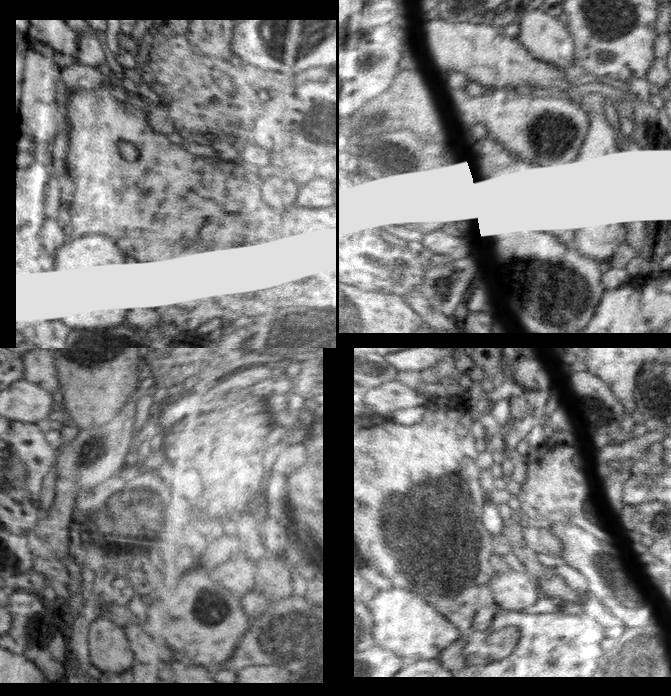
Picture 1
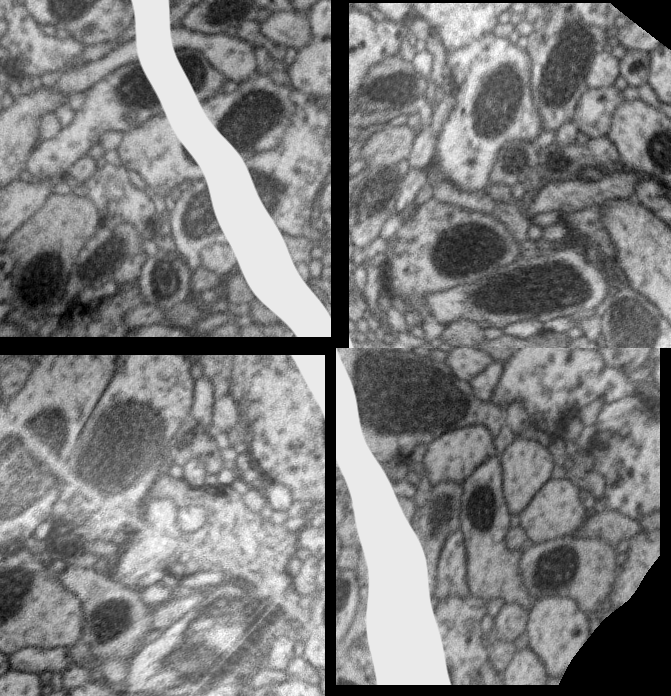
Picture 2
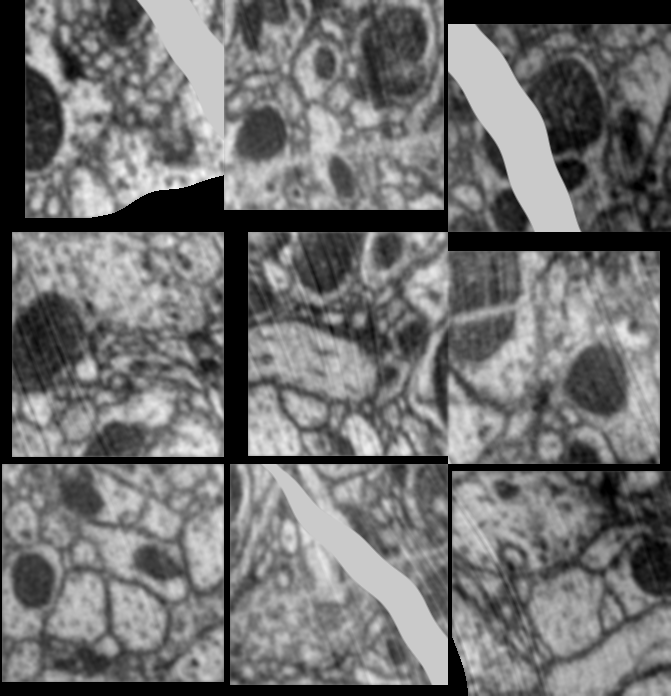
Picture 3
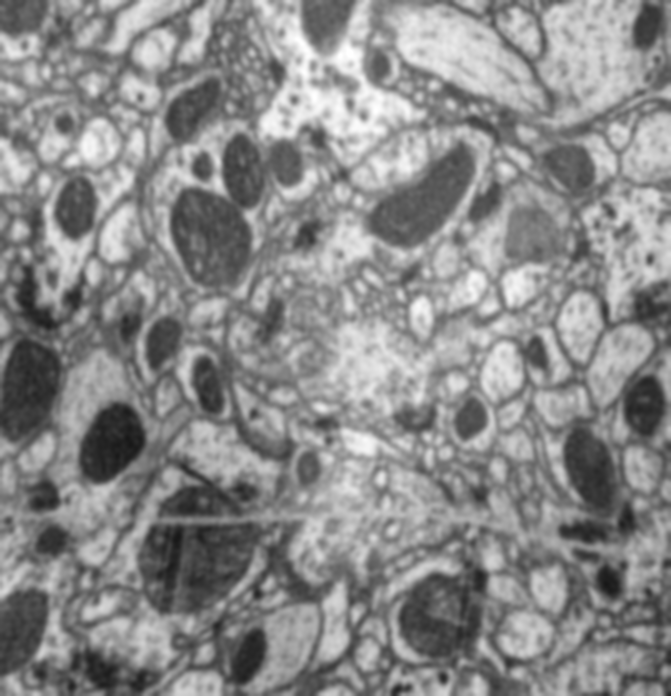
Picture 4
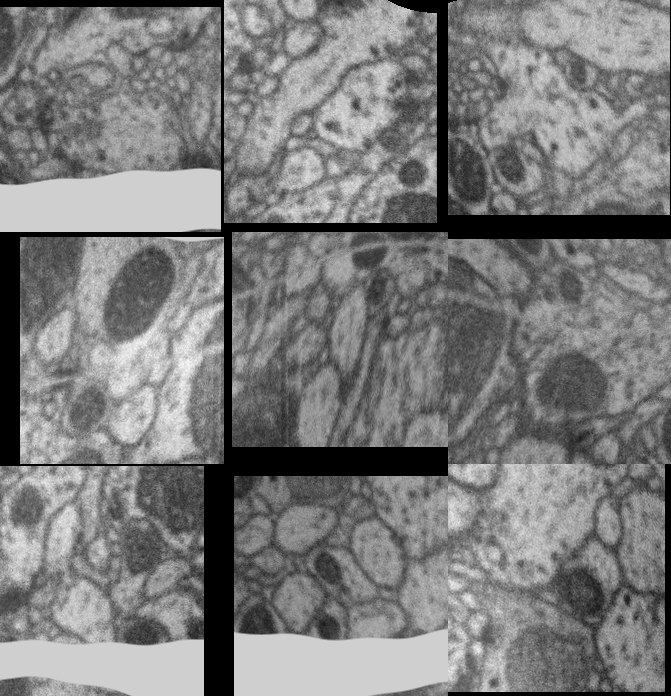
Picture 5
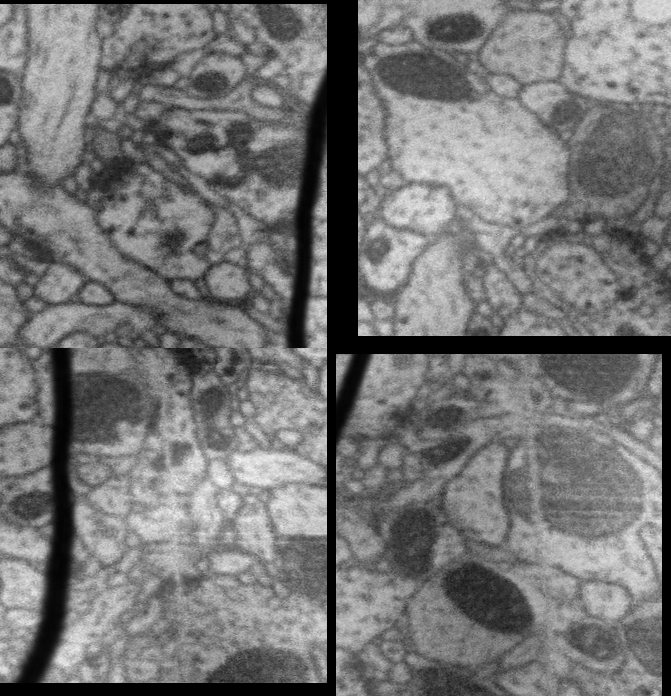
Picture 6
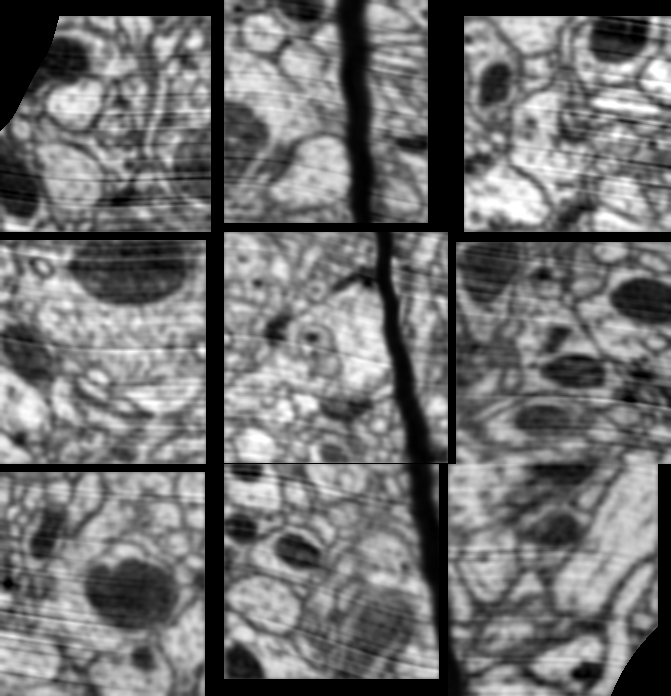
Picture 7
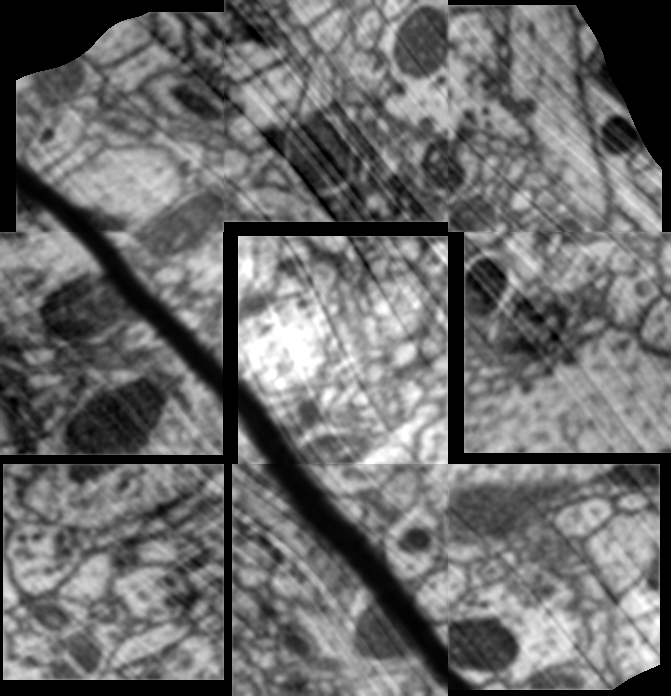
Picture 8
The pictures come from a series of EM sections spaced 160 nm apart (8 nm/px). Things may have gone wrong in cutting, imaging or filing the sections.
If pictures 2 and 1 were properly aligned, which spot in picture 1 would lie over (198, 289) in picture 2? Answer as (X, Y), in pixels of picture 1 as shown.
(449, 312)

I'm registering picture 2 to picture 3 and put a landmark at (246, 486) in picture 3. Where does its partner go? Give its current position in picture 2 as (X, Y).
(143, 650)

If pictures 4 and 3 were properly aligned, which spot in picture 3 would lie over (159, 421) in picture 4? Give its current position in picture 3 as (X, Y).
(547, 412)

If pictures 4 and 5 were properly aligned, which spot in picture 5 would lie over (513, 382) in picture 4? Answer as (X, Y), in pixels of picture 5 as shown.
(317, 600)

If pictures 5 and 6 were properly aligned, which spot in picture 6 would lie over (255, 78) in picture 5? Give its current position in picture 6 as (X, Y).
(131, 332)

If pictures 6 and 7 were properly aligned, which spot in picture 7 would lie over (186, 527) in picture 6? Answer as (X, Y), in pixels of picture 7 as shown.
(129, 456)

